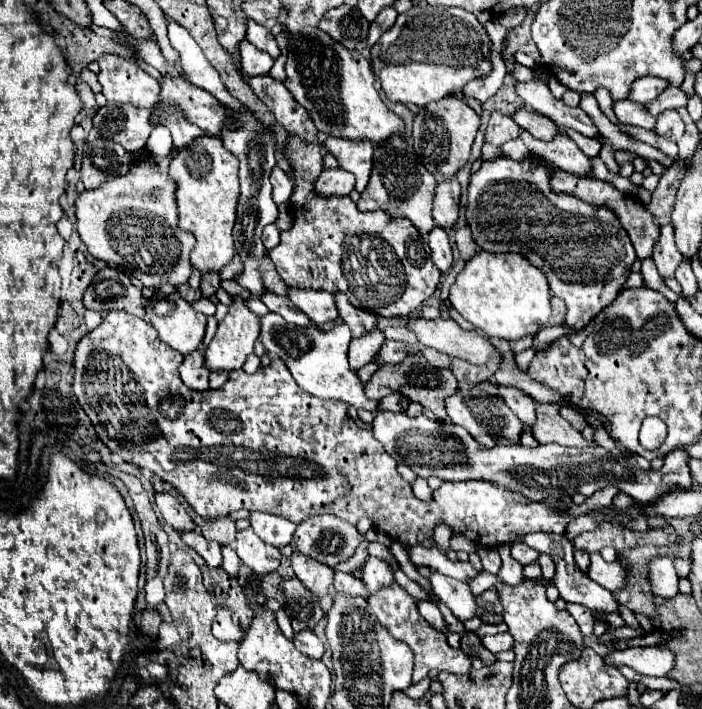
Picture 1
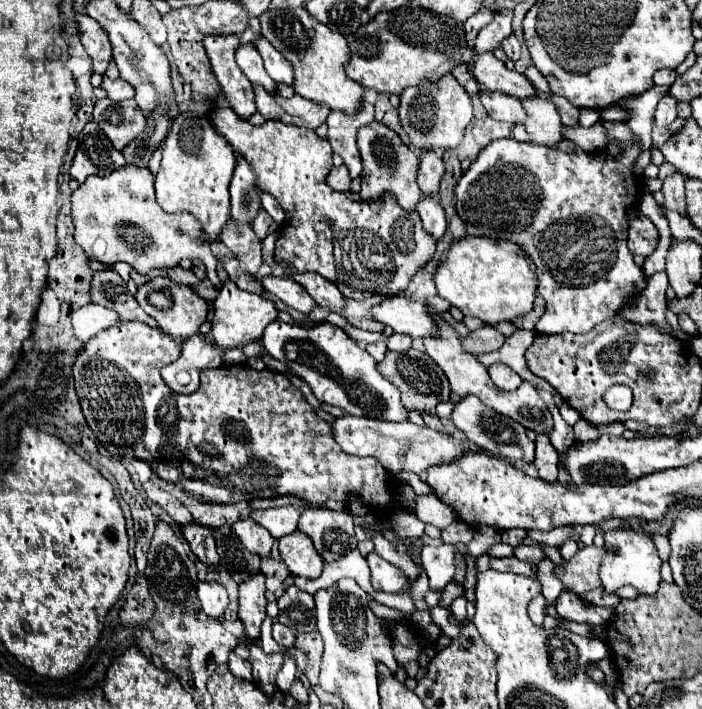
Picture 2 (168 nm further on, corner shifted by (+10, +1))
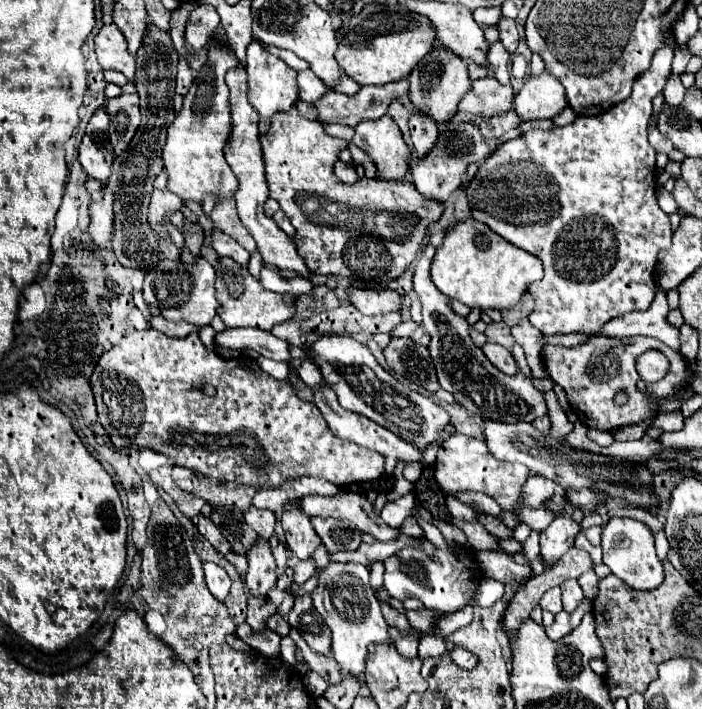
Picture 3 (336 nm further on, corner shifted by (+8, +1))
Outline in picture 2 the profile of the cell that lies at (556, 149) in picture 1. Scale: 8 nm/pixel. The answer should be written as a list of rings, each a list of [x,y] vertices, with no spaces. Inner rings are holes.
[[[542,95],[528,97],[522,101],[522,105],[526,111],[526,121],[514,125],[512,129],[512,135],[518,141],[548,145],[548,147],[562,141],[560,113],[550,97],[542,97]]]

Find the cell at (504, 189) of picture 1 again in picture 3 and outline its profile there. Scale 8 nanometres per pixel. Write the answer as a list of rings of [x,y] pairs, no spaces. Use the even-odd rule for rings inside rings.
[[[660,49],[654,55],[650,73],[644,73],[634,83],[632,95],[606,113],[594,117],[580,115],[566,127],[556,127],[548,133],[528,131],[502,143],[480,165],[466,189],[472,219],[486,223],[494,233],[544,263],[546,275],[528,289],[536,301],[528,319],[546,337],[598,333],[610,319],[646,309],[654,299],[656,255],[670,247],[672,229],[668,215],[656,203],[656,187],[652,187],[656,153],[648,143],[648,121],[652,99],[664,91],[672,57],[674,53],[670,49]]]

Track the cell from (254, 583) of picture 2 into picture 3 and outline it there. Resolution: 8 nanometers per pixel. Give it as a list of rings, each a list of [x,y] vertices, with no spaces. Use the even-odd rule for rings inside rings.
[[[256,541],[248,551],[248,571],[244,577],[248,595],[268,597],[268,591],[276,583],[276,563],[268,541]]]

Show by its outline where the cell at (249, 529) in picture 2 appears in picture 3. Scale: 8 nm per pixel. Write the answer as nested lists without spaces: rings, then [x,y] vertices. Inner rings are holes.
[[[250,507],[250,509],[244,513],[244,519],[246,519],[246,523],[248,523],[264,541],[268,541],[268,539],[274,535],[276,517],[274,517],[272,511]]]

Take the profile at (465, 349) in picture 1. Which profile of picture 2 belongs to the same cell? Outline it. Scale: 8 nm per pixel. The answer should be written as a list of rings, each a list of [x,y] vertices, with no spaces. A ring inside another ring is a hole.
[[[402,295],[388,297],[370,309],[372,317],[384,325],[390,325],[396,333],[406,333],[412,339],[436,335],[432,317],[426,313],[424,303],[406,299]]]

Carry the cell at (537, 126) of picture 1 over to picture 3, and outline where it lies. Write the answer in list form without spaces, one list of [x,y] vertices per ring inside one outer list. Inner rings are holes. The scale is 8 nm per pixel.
[[[488,75],[484,79],[472,81],[472,91],[462,99],[460,113],[470,113],[474,117],[496,117],[508,113],[512,109],[512,103],[512,85],[502,85],[496,77]]]

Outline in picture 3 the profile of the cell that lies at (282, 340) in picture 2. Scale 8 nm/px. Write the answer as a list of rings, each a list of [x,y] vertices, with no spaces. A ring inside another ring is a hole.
[[[322,335],[318,341],[304,345],[304,351],[306,357],[320,367],[322,379],[336,393],[338,403],[344,409],[376,421],[398,437],[420,445],[420,449],[424,449],[428,443],[434,443],[438,439],[438,431],[442,431],[444,425],[450,421],[448,413],[440,405],[402,385],[394,375],[378,365],[364,343],[352,337]]]

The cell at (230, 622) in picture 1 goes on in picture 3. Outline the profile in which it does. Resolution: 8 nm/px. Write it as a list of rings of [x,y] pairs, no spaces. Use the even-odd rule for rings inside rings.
[[[204,563],[204,575],[206,575],[206,587],[208,591],[218,599],[224,601],[228,597],[228,589],[230,589],[230,577],[228,573],[214,563]]]

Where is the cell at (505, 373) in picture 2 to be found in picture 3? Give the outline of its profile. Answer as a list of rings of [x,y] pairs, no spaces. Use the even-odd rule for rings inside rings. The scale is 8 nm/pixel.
[[[486,343],[486,345],[482,347],[482,351],[484,351],[484,355],[490,359],[490,363],[492,363],[496,369],[500,369],[502,373],[506,373],[506,375],[516,375],[516,373],[518,373],[518,365],[516,365],[512,353],[506,351],[506,349],[502,349],[502,345]]]

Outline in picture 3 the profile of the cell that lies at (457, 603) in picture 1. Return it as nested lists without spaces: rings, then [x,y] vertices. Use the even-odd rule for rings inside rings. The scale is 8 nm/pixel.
[[[339,490],[336,497],[322,495],[306,495],[300,499],[300,509],[304,515],[314,517],[336,517],[348,519],[362,533],[374,535],[378,541],[394,541],[400,535],[400,529],[388,527],[378,515],[372,513],[372,503],[366,501],[366,494]]]

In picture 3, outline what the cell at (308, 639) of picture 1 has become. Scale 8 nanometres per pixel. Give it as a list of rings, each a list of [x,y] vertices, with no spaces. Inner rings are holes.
[[[270,617],[270,621],[266,625],[268,625],[268,629],[274,629],[280,637],[286,637],[290,633],[290,625],[282,617]]]

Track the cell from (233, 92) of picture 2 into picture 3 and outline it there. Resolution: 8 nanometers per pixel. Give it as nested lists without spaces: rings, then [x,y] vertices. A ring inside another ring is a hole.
[[[240,61],[234,69],[230,69],[226,73],[226,85],[230,87],[230,109],[232,109],[232,139],[226,145],[226,161],[240,181],[238,191],[236,191],[236,195],[238,195],[236,205],[238,205],[242,225],[254,237],[258,251],[264,259],[264,265],[276,267],[276,269],[288,269],[288,271],[298,273],[304,279],[310,279],[310,269],[306,267],[304,259],[296,253],[290,237],[282,229],[278,229],[270,217],[264,215],[264,203],[268,199],[268,185],[264,179],[264,163],[262,163],[262,151],[260,151],[260,141],[258,141],[258,113],[248,103],[246,69]]]

